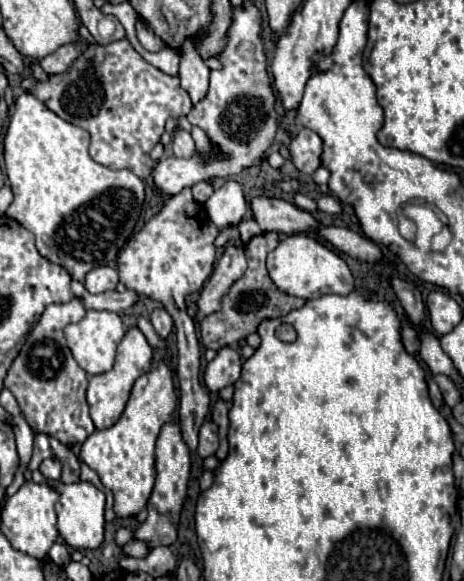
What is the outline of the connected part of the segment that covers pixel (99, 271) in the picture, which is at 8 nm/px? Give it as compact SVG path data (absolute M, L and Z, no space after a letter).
M95 267L95 271L89 271L85 277L85 289L89 293L103 293L109 289L115 289L119 277L117 271L111 267Z

